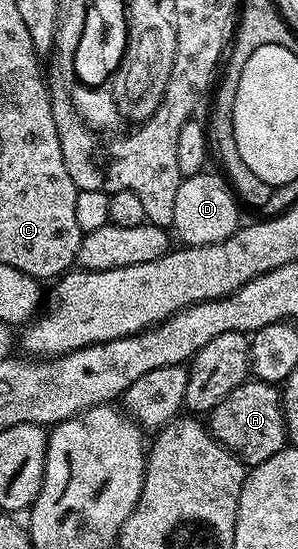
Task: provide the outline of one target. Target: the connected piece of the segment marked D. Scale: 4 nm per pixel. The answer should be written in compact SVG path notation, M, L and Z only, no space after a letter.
M205 169L198 175L181 178L178 193L174 200L174 221L171 230L181 240L181 244L190 247L214 245L218 241L226 241L236 231L240 230L241 204L234 194L227 178L223 174L211 175L211 170Z

